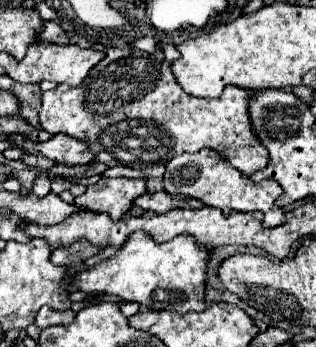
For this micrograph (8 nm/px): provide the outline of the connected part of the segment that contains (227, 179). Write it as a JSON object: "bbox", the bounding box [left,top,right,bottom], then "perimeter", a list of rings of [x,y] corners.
{"bbox":[163,148,285,226],"perimeter":[[[203,148],[195,154],[175,156],[167,164],[163,182],[165,182],[165,190],[169,194],[183,194],[183,196],[197,198],[207,206],[215,206],[215,208],[223,210],[225,216],[227,216],[227,212],[233,212],[233,210],[237,210],[237,212],[261,210],[265,214],[265,218],[263,218],[265,226],[285,224],[285,212],[275,206],[275,200],[283,194],[283,188],[277,182],[269,182],[269,180],[251,182],[249,176],[241,176],[241,172],[235,170],[231,166],[231,162],[227,162],[225,156],[219,156],[219,152],[215,152],[213,148]]]}

